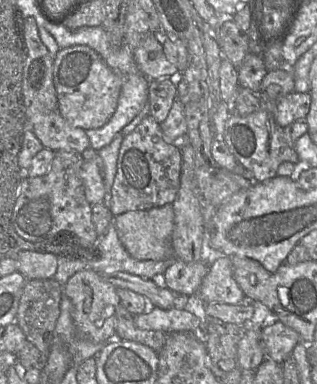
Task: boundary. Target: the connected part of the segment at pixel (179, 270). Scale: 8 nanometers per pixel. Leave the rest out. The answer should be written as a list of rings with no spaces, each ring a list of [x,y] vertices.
[[[176,259],[160,278],[167,288],[179,295],[193,295],[208,273],[209,266],[204,261],[186,263]]]

